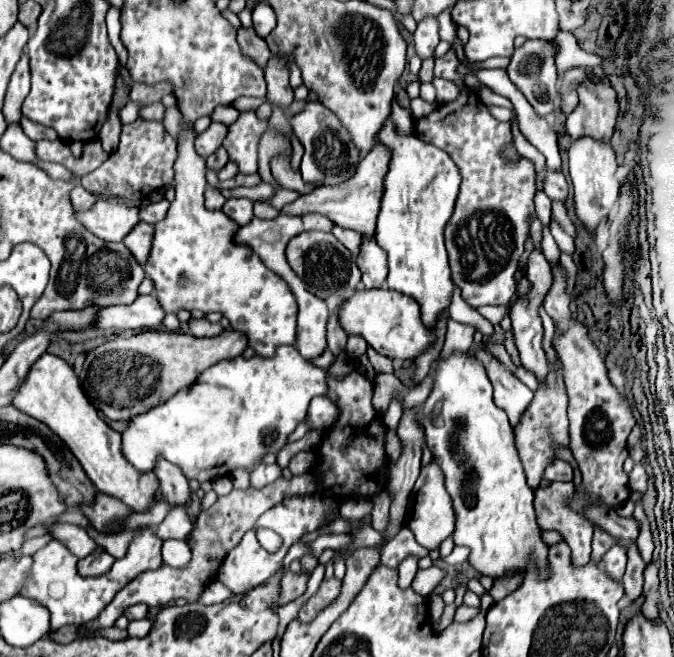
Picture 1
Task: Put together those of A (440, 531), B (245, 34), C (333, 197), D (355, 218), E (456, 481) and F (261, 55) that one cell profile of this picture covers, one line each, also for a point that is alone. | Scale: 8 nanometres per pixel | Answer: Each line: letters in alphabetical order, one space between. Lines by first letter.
A
B F
C D
E

